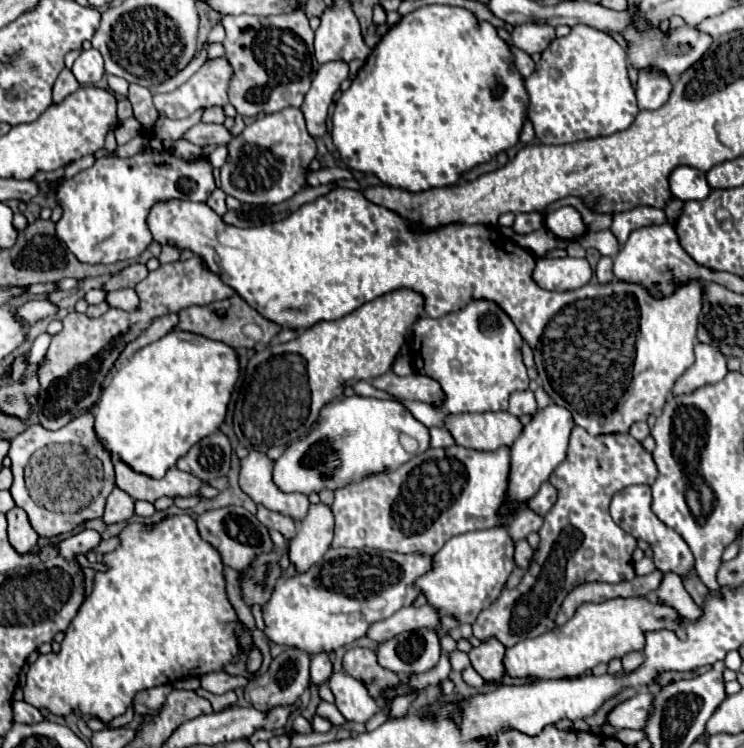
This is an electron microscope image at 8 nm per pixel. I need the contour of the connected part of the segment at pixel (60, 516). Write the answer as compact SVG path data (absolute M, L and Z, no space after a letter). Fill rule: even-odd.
M90 413L72 419L60 431L44 431L40 425L28 425L26 431L12 439L8 457L12 459L14 473L12 499L28 513L38 535L54 537L72 531L88 519L102 517L106 499L114 489L114 467L112 453L96 437Z

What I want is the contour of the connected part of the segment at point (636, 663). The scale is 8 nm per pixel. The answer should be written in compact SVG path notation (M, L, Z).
M630 653L622 659L622 667L626 673L632 673L632 669L638 669L642 665L642 661L644 661L642 653Z

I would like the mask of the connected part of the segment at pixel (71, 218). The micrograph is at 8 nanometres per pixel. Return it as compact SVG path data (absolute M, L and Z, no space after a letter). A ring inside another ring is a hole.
M146 145L128 159L96 159L90 169L64 181L56 193L62 217L56 235L82 263L118 263L138 257L152 243L148 213L154 203L172 199L206 201L216 189L212 165L206 153L194 161L184 161L174 153L148 153Z

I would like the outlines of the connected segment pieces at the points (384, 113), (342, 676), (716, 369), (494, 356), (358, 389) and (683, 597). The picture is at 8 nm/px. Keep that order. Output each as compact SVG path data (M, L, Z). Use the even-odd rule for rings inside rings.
M424 5L408 15L402 15L396 25L388 29L388 33L378 41L378 45L368 55L364 67L358 71L352 85L342 93L342 97L336 101L334 115L332 115L332 139L338 147L342 161L364 173L374 173L380 181L384 181L390 187L400 187L408 191L424 191L432 187L444 187L454 185L460 181L460 175L468 169L472 169L478 163L490 161L496 153L516 145L518 133L522 129L522 123L526 119L526 105L528 105L528 93L522 83L522 75L514 67L514 57L508 49L508 45L498 37L496 29L488 21L478 21L476 15L462 7L450 7L450 5Z
M332 673L328 685L334 693L334 703L338 711L346 717L346 721L366 723L374 713L378 713L378 703L368 695L366 687L348 673Z
M696 343L694 353L696 353L694 365L676 381L672 395L694 393L704 385L714 385L716 381L722 381L724 375L728 373L726 357L716 347L706 343Z
M470 301L464 309L456 311L456 313L448 313L444 317L438 317L438 319L430 319L430 317L420 317L414 325L414 335L412 335L412 351L410 351L410 357L412 357L412 365L418 373L426 375L426 377L432 377L434 381L440 383L440 389L444 393L444 401L440 401L440 405L428 405L428 403L411 402L401 399L400 401L405 407L410 409L410 413L420 421L424 423L426 427L444 427L444 421L446 421L446 415L460 415L460 413L488 413L488 411L506 411L508 409L508 397L514 393L514 391L524 391L528 389L528 375L526 375L526 367L522 363L522 355L520 355L520 345L522 345L522 337L518 333L518 329L514 327L514 323L510 321L510 317L492 301Z
M364 380L359 382L360 383L357 383L353 386L353 389L357 395L363 397L376 397L379 399L396 399L395 397L392 397L391 395L384 393L384 391L380 391L374 387L370 387L370 383L367 383Z
M666 573L660 587L656 589L660 601L672 605L678 613L682 613L690 621L698 621L702 617L702 609L692 601L688 591L682 585L682 579L676 573Z

